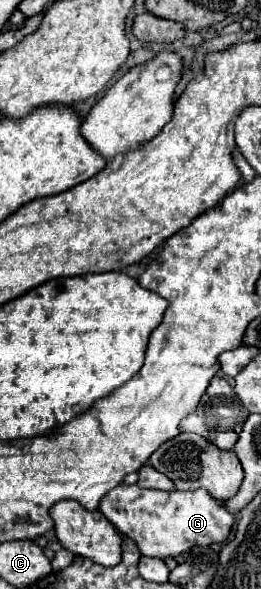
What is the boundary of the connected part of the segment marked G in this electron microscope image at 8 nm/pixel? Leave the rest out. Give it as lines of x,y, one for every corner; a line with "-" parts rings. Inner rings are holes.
120,485
114,487
112,491
108,491
108,495
104,495
104,499
100,499
100,507
102,515
116,525
116,529
130,537
142,555
148,557
158,557
158,559
166,559
166,557
180,557
188,551
192,551
192,547
208,547
212,543
224,543
236,523
236,515
232,511
226,509
224,501
212,499
212,495
208,495
208,491
204,489
196,489
196,491
156,491
156,489
140,489
138,485

